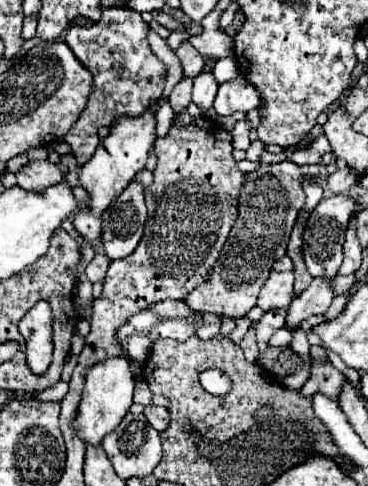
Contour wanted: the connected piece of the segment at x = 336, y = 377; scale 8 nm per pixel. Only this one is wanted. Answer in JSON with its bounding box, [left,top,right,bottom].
[299,362,347,400]

